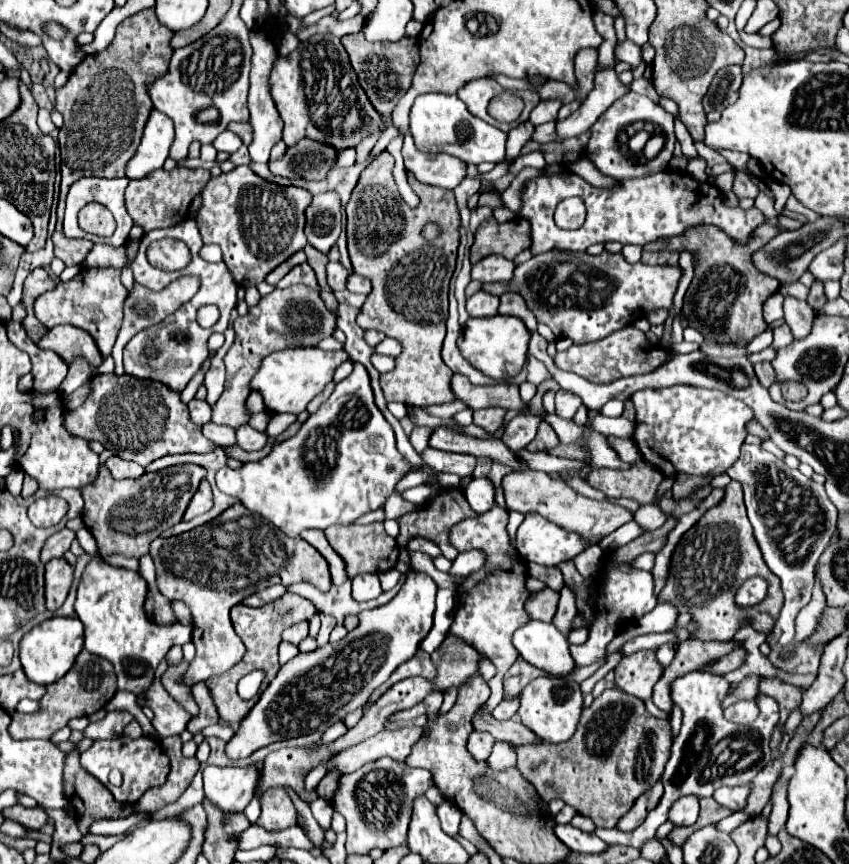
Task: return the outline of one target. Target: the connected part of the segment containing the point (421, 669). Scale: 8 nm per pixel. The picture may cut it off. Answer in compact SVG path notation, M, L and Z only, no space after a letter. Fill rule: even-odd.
M417 654L415 658L411 658L411 660L407 660L405 664L401 664L391 676L389 676L389 680L383 684L383 686L379 686L373 694L371 694L371 698L369 698L369 704L367 706L371 706L385 690L389 690L395 682L399 682L399 680L403 680L403 678L409 678L409 676L423 676L423 678L427 678L427 680L435 680L435 666L431 664L431 660L429 660L429 656L425 658L427 654Z

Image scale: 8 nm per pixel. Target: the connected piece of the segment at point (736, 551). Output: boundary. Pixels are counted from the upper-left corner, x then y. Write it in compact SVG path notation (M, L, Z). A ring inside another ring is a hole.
M731 482L725 488L723 500L705 512L705 516L685 534L673 554L669 580L659 592L659 600L675 604L679 612L691 612L693 620L699 622L697 638L705 642L729 642L743 624L751 624L761 634L771 634L783 608L781 582L767 568L757 546L751 522L745 512L743 490L739 482ZM751 576L769 578L769 598L753 610L737 610L737 606L733 606L733 594L737 592L737 586L741 586L741 582Z

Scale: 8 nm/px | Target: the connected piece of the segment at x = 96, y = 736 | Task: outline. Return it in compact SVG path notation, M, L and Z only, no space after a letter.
M113 710L107 712L107 716L99 722L93 722L85 728L85 738L93 738L94 741L101 740L101 738L117 738L123 733L123 728L135 720L133 714L125 712L125 710Z

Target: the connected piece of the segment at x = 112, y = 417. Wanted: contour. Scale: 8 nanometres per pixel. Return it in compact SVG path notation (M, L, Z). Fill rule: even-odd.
M101 374L93 378L91 388L93 392L89 398L67 414L67 428L81 438L101 442L121 458L147 466L167 454L211 452L215 448L215 444L201 434L201 428L189 422L187 406L181 402L179 394L167 390L167 386L159 382L137 380L127 374Z

